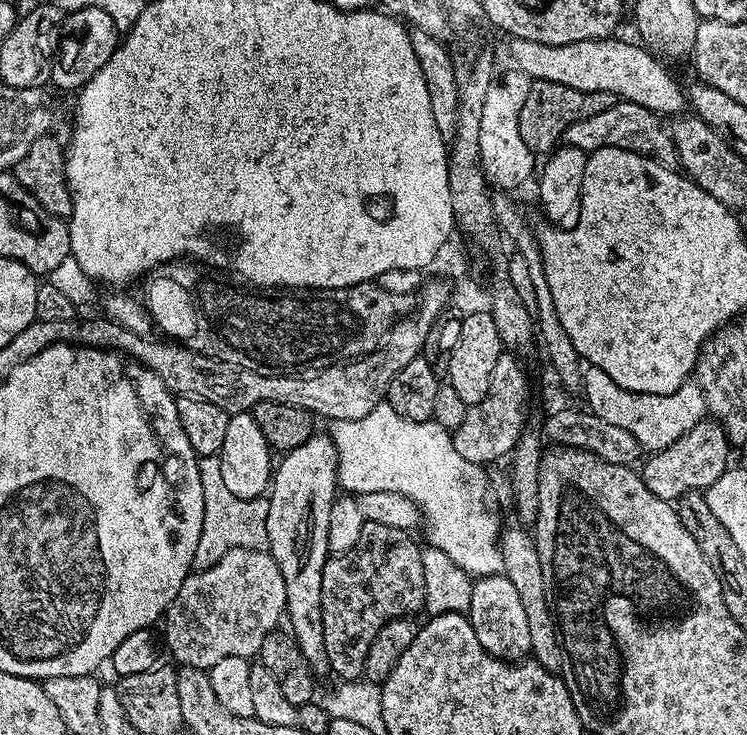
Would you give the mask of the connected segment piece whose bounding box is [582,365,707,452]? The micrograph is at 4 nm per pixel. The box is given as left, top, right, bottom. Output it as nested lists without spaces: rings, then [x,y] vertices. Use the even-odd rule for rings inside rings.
[[[587,365],[583,369],[583,374],[584,387],[582,394],[586,396],[588,402],[586,406],[590,413],[598,416],[601,420],[627,430],[636,438],[643,449],[650,452],[660,451],[671,444],[671,442],[676,442],[686,430],[692,429],[707,413],[704,395],[702,394],[700,385],[694,380],[683,383],[682,386],[680,386],[678,390],[674,390],[672,394],[652,395],[642,394],[641,392],[630,392],[624,387],[618,386],[604,370],[592,365]]]

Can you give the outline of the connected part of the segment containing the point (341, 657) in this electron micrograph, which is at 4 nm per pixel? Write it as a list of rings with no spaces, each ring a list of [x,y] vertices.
[[[364,521],[360,542],[349,552],[329,555],[322,570],[322,630],[326,638],[328,667],[340,675],[339,679],[351,682],[364,674],[366,654],[374,634],[386,626],[386,622],[411,617],[425,607],[426,579],[423,573],[421,545],[412,541],[413,533],[403,528],[382,526],[382,522]]]

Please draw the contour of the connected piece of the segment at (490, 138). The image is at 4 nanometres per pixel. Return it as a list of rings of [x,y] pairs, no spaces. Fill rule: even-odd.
[[[501,71],[486,93],[486,103],[482,109],[482,134],[478,134],[480,165],[484,168],[489,185],[500,190],[513,190],[519,184],[526,183],[531,176],[533,179],[538,168],[537,157],[526,146],[526,142],[522,142],[518,126],[518,118],[522,114],[526,94],[530,94],[532,82],[525,72]]]

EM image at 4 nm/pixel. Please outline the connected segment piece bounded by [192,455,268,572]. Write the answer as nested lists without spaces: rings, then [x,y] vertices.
[[[219,455],[199,457],[204,513],[202,514],[202,538],[198,538],[198,550],[194,550],[192,559],[192,567],[197,572],[214,566],[214,562],[218,562],[222,554],[235,548],[267,549],[268,547],[266,538],[267,499],[247,500],[230,494],[222,478],[219,460]]]

